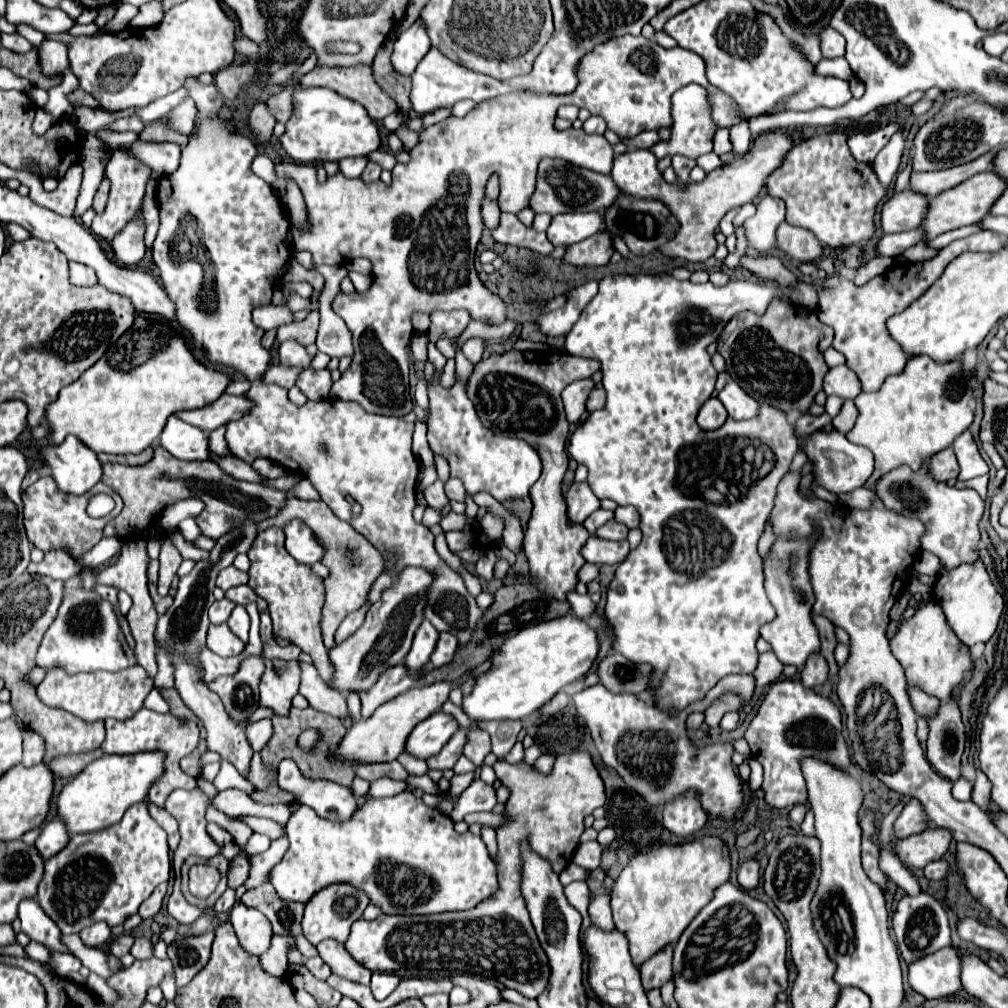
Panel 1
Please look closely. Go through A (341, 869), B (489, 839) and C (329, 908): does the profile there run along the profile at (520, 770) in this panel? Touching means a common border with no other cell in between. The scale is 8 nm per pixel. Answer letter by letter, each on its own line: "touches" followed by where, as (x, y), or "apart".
A: touches (452, 910)
B: touches (496, 842)
C: touches (350, 928)

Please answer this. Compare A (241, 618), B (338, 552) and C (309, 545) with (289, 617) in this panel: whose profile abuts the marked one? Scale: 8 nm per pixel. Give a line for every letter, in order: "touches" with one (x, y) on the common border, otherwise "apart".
A: apart
B: touches (320, 617)
C: touches (288, 551)

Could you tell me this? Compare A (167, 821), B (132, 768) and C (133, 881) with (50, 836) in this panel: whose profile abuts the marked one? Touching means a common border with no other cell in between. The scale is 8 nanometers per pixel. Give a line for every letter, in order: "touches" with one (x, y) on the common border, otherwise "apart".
A: apart
B: touches (64, 825)
C: touches (60, 849)

